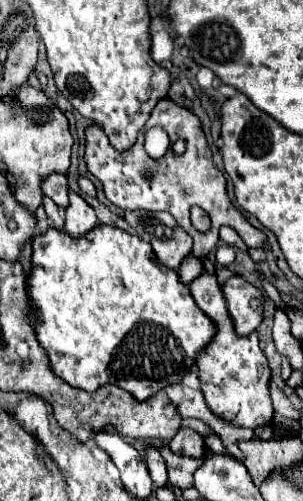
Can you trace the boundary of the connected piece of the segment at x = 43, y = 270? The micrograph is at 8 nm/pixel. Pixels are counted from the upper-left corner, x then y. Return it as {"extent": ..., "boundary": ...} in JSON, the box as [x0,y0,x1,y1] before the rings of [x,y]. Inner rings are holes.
{"extent":[28,225,216,401],"boundary":[[[98,225],[76,239],[64,231],[48,229],[34,239],[32,247],[32,275],[28,285],[32,323],[40,345],[48,351],[54,373],[72,387],[92,393],[102,385],[118,385],[136,401],[146,401],[166,385],[182,383],[198,353],[216,335],[214,321],[198,309],[188,285],[178,279],[176,271],[162,267],[152,247],[136,235]]]}

